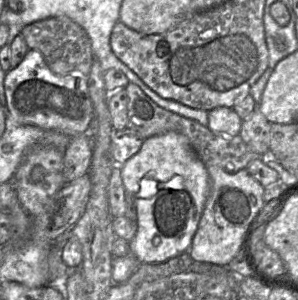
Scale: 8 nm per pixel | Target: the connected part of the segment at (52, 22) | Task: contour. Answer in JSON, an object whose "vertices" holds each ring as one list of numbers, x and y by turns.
{"vertices":[[57,16,25,26,20,35,31,50,38,50,49,69,57,75,75,74,87,77,93,64,91,41,85,30,66,16]]}

